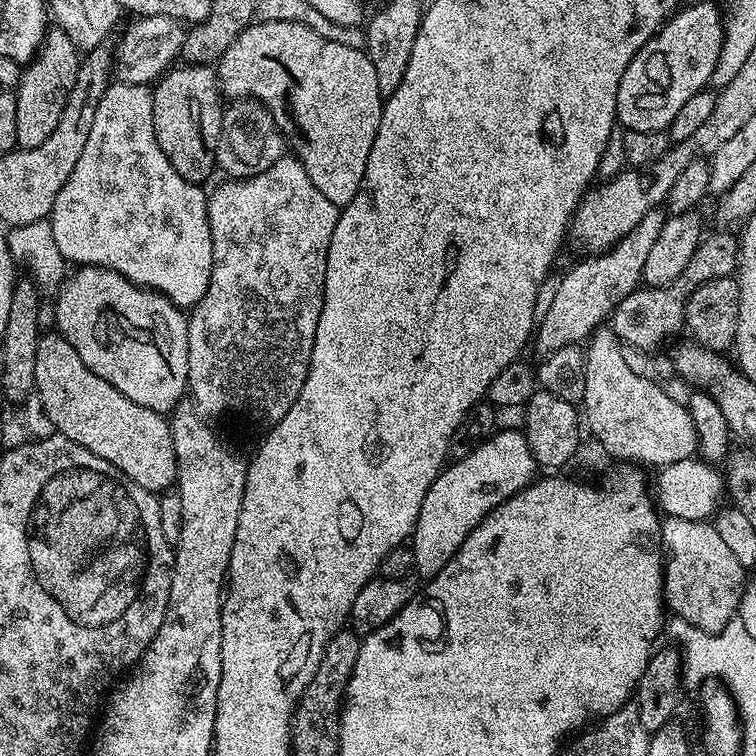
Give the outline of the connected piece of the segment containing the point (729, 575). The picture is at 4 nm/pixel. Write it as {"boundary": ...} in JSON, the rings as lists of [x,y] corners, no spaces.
{"boundary":[[[665,517],[661,523],[664,553],[664,600],[667,609],[695,628],[718,633],[739,611],[746,569],[719,537],[715,523]]]}

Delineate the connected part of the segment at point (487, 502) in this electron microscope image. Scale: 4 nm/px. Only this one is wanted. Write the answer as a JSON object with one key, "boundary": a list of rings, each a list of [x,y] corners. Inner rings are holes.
{"boundary":[[[520,430],[497,431],[490,439],[477,443],[471,452],[453,459],[440,471],[430,490],[426,490],[416,529],[412,531],[410,547],[416,563],[415,571],[424,578],[436,576],[482,518],[490,515],[493,508],[506,502],[514,493],[527,488],[537,476],[537,462]]]}

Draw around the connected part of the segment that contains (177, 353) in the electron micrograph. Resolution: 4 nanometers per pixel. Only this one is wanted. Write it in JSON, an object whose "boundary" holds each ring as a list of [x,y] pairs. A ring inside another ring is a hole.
{"boundary":[[[80,266],[75,271],[54,296],[55,331],[78,350],[78,358],[98,378],[106,378],[130,402],[171,413],[183,396],[185,399],[188,388],[185,313],[160,293],[142,288],[109,268]]]}

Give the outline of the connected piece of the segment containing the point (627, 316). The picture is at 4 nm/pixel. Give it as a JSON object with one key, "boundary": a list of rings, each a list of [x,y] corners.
{"boundary":[[[728,230],[715,231],[710,236],[705,235],[701,239],[700,245],[694,250],[694,258],[690,258],[689,264],[686,265],[686,270],[682,270],[682,274],[678,274],[678,278],[674,278],[672,284],[669,284],[666,288],[641,286],[626,298],[622,298],[622,302],[618,302],[618,306],[613,308],[610,317],[610,327],[614,335],[627,345],[629,349],[631,349],[630,347],[641,348],[644,352],[652,352],[655,348],[662,347],[667,342],[668,336],[672,336],[676,331],[681,331],[684,328],[684,307],[690,298],[690,294],[694,290],[698,290],[698,286],[702,286],[714,278],[726,278],[737,271],[740,262],[740,246],[737,237]]]}

